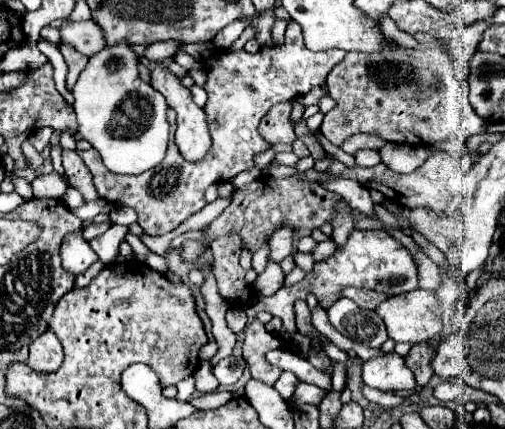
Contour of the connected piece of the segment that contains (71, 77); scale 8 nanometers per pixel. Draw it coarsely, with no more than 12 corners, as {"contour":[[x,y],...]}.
{"contour":[[61,46],[69,66],[65,88],[71,92],[77,76],[87,64],[83,54]]}

